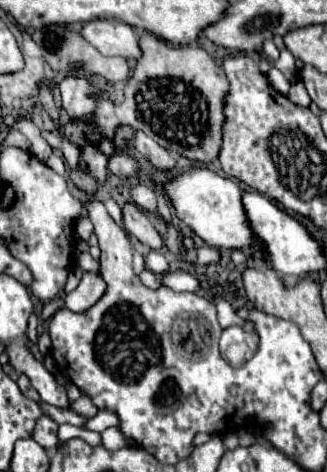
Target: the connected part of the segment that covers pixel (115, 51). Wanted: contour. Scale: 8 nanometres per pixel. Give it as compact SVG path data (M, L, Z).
M91 20L81 28L81 36L105 56L123 56L133 60L141 56L137 44L139 36L129 24L119 20Z

